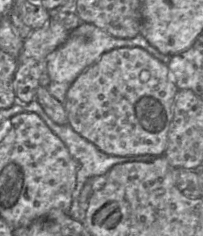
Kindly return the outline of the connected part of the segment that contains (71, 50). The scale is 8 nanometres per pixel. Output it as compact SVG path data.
M84 22L70 32L67 41L63 45L46 57L45 69L50 79L50 83L46 89L51 96L64 103L68 89L83 71L97 62L104 53L122 47L142 48L166 65L171 60L171 56L159 52L141 34L130 39L117 38L93 24Z

